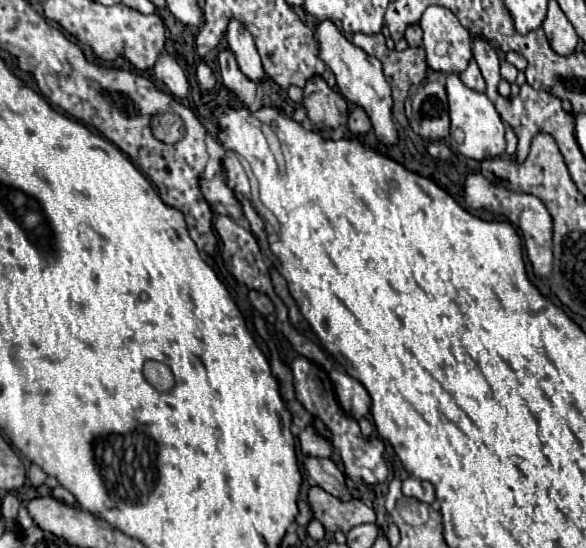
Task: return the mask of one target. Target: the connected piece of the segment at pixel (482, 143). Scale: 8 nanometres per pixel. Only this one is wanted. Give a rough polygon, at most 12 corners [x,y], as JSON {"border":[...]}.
{"border":[[447,74],[449,143],[465,158],[505,152],[495,104]]}

